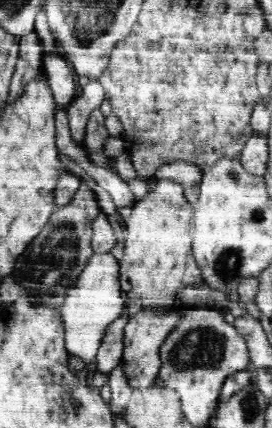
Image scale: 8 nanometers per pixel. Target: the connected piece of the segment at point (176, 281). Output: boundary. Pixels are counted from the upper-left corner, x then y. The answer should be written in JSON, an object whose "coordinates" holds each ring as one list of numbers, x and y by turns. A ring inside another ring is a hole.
{"coordinates":[[162,178,155,179,154,181,155,183,151,185,149,193,147,193,147,195,143,195,141,199,136,200,132,205,131,214,126,219,127,245,124,249,125,255,123,255,123,259,121,259,121,261,118,261,119,271,117,273,117,281,119,282,119,289,127,292,130,297,133,297,133,299,140,298,142,300,143,307,149,306,150,304,165,305,165,303,177,302,177,291,187,287,187,285,192,285,193,287,207,286,211,288,210,285,206,283,205,276,203,275,197,260,195,260,195,255,193,252,192,223,194,216,194,204,187,199,183,185,177,182,177,180,171,178]]}

